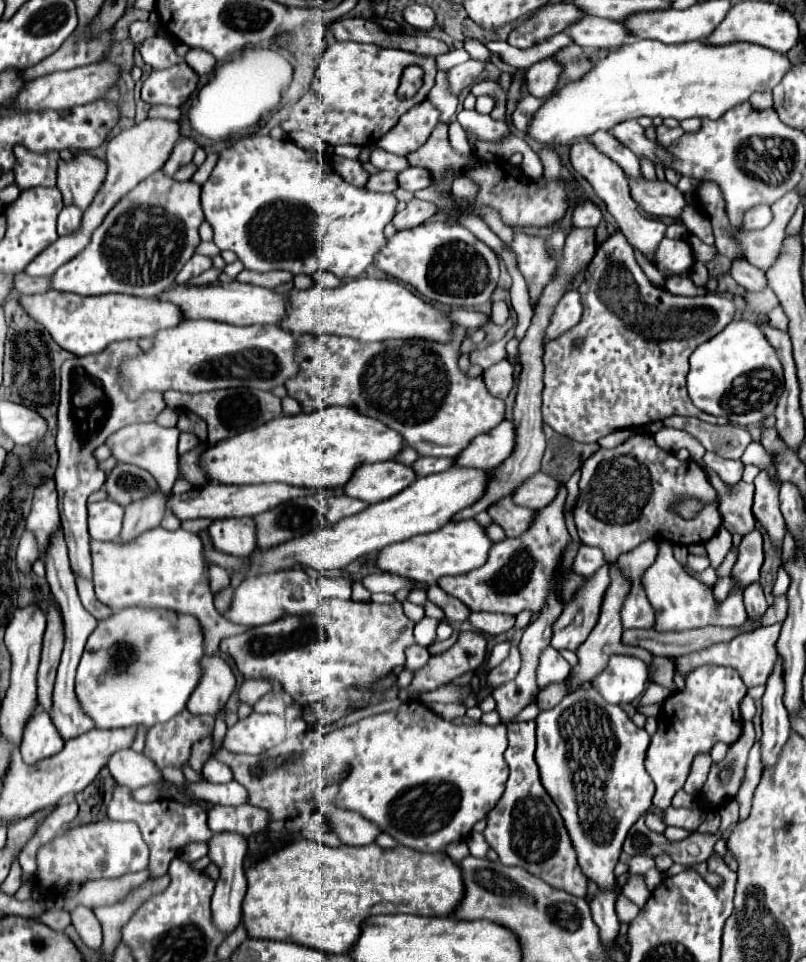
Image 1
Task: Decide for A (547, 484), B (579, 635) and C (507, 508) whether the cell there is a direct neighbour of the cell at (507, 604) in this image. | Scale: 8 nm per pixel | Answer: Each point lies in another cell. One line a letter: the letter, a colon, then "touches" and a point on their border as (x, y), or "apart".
A: touches (552, 499)
B: touches (576, 590)
C: touches (525, 528)

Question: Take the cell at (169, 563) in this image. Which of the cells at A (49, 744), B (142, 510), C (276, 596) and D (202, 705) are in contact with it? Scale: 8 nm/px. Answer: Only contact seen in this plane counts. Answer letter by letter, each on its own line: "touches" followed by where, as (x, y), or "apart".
A: apart
B: touches (137, 534)
C: touches (235, 622)
D: touches (212, 655)

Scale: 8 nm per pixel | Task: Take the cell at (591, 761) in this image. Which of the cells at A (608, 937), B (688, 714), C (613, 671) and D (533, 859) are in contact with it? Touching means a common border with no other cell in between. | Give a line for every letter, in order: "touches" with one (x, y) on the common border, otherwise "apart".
A: touches (609, 891)
B: touches (649, 774)
C: touches (604, 698)
D: touches (555, 804)

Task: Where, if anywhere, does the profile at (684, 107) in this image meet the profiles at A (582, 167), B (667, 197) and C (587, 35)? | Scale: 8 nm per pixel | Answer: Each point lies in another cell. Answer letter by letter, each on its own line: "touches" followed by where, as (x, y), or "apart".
A: touches (579, 141)
B: apart
C: touches (620, 46)

